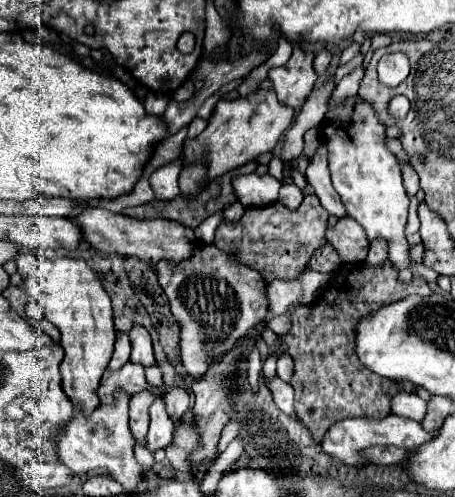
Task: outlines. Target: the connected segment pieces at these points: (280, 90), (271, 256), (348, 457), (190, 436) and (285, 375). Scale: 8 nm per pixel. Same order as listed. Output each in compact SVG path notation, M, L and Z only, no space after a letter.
M293 43L290 61L282 67L270 69L268 79L274 83L274 91L282 105L292 107L296 111L302 109L316 81L312 61L314 61L314 53L306 53L297 46L297 43Z
M304 195L304 201L298 209L288 211L288 207L280 203L272 203L266 207L248 207L240 221L224 221L216 229L216 245L222 251L240 253L240 263L258 269L264 281L292 281L312 259L312 253L318 245L326 245L326 225L328 211L320 205L316 195Z
M388 415L382 421L370 421L370 419L344 419L344 421L336 421L324 435L322 439L322 447L328 455L340 459L344 465L352 465L352 467L360 467L364 465L364 459L360 457L360 451L372 445L396 445L396 447L416 447L420 443L426 443L430 439L430 435L422 429L422 425L418 421L406 419L406 417L398 417L398 415Z
M180 423L174 431L174 439L172 445L184 449L186 453L192 453L192 449L196 449L196 441L200 441L200 437L196 437L196 425L194 423Z
M288 353L280 355L278 357L278 377L284 381L290 381L292 373L294 373L294 361L288 357Z

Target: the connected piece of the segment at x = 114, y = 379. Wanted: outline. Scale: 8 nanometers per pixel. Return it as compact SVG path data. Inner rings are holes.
M126 363L118 371L112 369L104 371L96 395L100 399L100 405L108 405L114 403L114 391L124 391L132 395L134 391L142 391L142 389L152 389L144 379L144 367L136 363Z

